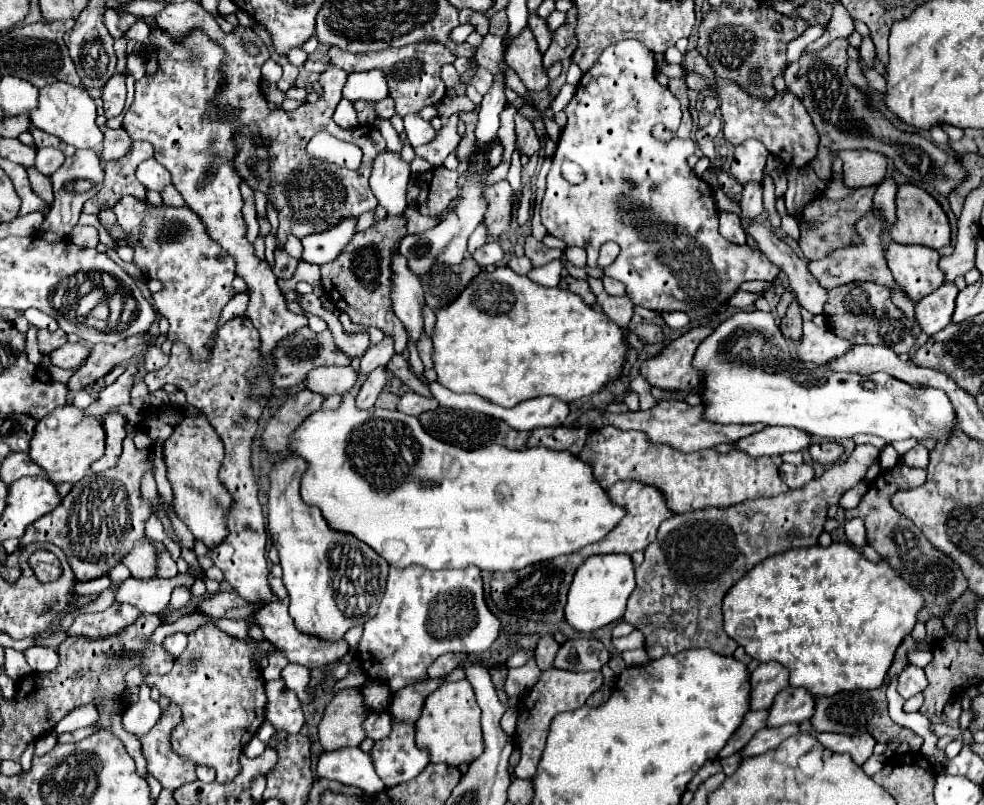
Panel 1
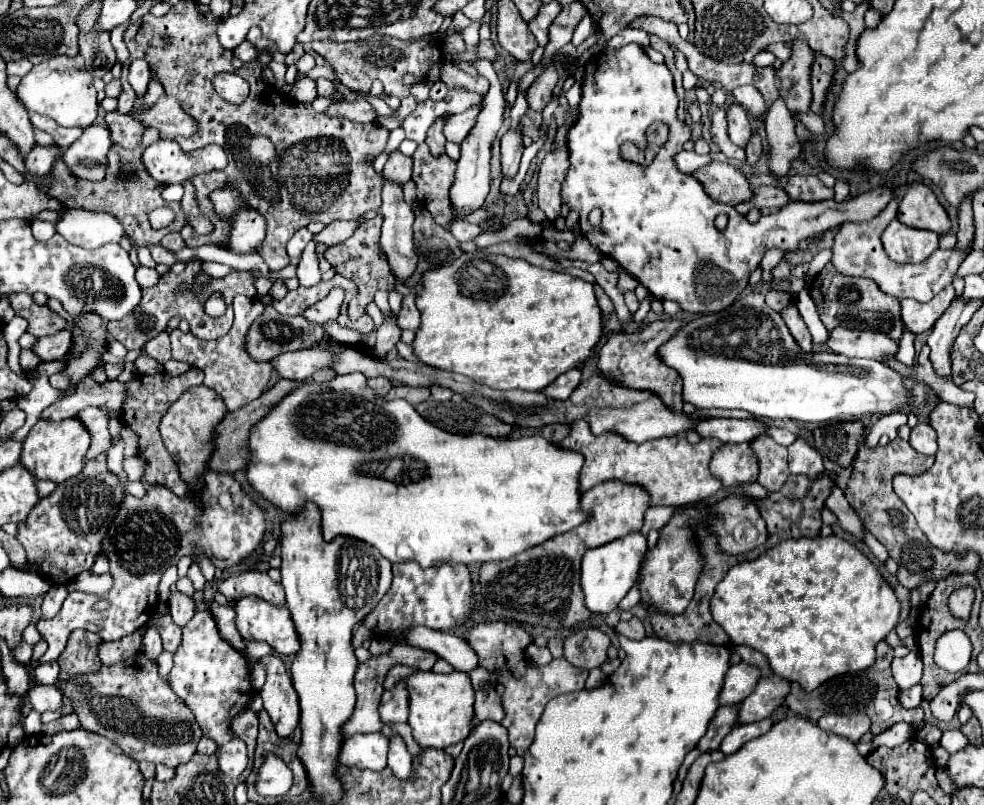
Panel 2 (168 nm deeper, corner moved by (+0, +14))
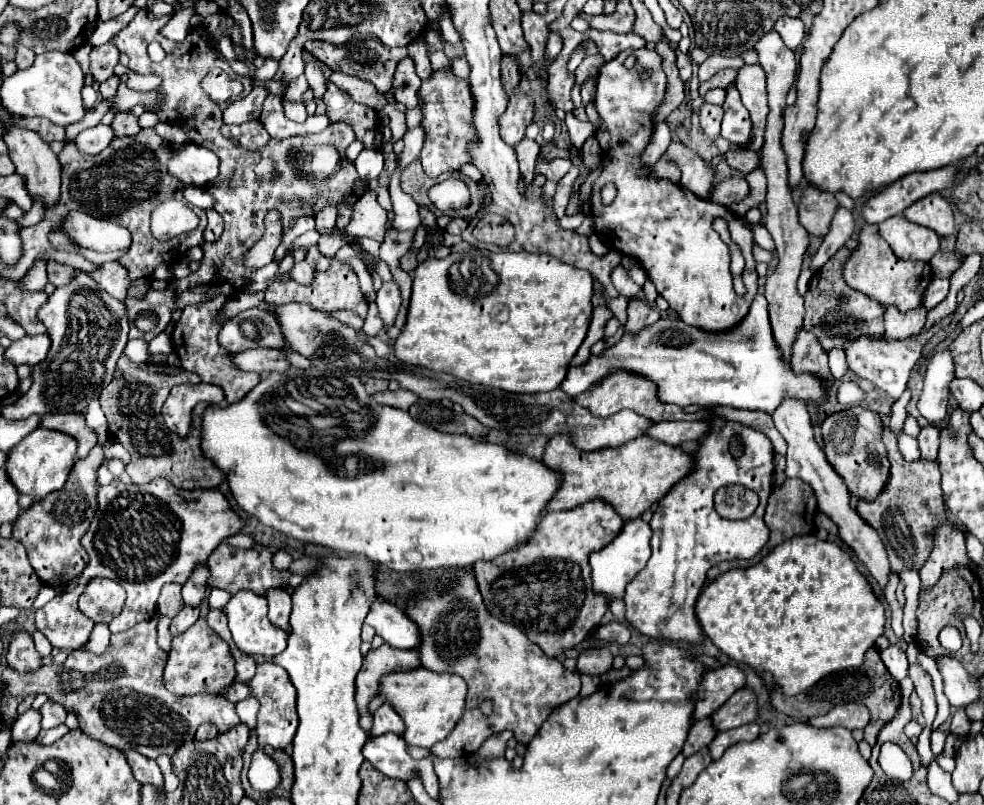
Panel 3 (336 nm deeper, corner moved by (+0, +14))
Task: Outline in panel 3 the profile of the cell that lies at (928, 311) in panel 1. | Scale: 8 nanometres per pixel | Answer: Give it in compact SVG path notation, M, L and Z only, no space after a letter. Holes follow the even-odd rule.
M885 307L885 339L907 339L917 335L925 325L927 311L923 307L899 313L895 307Z

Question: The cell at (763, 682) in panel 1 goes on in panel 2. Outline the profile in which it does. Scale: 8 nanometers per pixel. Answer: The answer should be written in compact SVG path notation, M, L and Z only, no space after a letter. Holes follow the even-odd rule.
M737 663L727 671L725 685L719 697L721 705L733 705L743 701L745 697L751 695L751 689L755 689L757 681L761 679L761 669L751 665L751 663Z

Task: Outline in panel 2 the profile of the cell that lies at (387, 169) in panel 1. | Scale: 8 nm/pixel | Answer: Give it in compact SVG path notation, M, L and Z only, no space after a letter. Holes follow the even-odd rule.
M383 179L383 205L379 209L379 213L383 215L383 229L381 229L381 247L389 259L389 267L391 267L391 273L393 277L405 285L415 269L417 269L417 253L415 253L415 245L413 245L413 221L415 221L415 215L413 215L413 209L411 205L405 203L403 199L403 185L397 183L397 181L389 181L389 179Z

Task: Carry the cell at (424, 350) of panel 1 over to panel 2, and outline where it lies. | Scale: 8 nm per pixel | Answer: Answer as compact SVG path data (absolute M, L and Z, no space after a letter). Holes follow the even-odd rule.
M405 295L403 297L403 307L401 307L401 313L399 313L397 321L399 321L401 329L411 329L411 331L419 329L421 317L419 317L419 309L415 305L415 295Z

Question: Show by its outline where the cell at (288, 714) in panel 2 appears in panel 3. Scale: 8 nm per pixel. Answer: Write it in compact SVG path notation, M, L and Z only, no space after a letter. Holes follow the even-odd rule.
M265 661L257 665L257 673L253 679L247 681L247 687L251 689L251 695L259 699L259 713L257 713L257 739L259 745L273 747L273 749L287 749L295 737L297 731L297 709L295 709L295 687L291 685L287 671L279 665L273 665L271 661Z

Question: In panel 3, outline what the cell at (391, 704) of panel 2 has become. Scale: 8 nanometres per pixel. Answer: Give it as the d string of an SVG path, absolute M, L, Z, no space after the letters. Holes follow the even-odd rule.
M381 705L375 715L373 715L373 727L371 727L371 737L379 737L383 733L397 733L401 735L405 731L405 725L401 717L393 711L391 705Z

